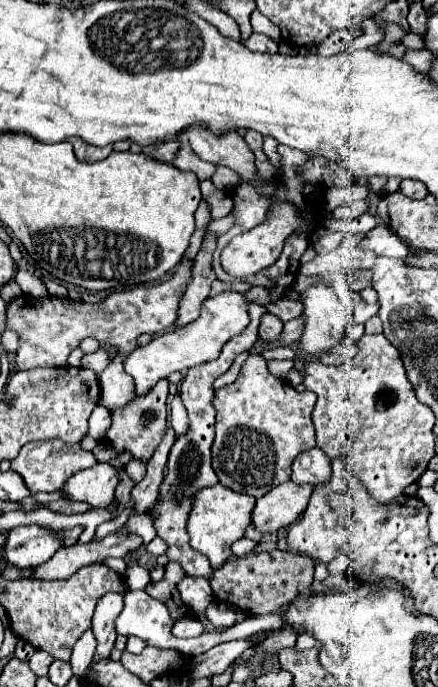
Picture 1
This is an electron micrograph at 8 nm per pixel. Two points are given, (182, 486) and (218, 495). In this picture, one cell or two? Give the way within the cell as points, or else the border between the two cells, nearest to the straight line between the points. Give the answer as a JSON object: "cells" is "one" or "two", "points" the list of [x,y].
{"cells":"two","points":[[191,545],[187,526],[189,512],[193,507],[193,496],[196,496],[196,493],[199,493],[202,489],[213,487],[219,482]]}

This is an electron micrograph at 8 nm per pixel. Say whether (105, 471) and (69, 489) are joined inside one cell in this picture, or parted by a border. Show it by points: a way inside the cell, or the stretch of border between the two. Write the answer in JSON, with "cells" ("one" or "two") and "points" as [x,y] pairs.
{"cells":"one","points":[[94,484]]}

